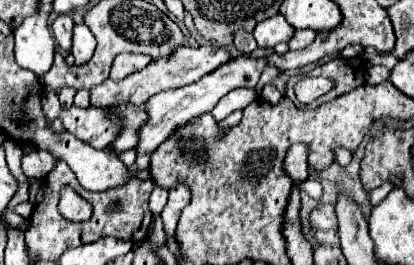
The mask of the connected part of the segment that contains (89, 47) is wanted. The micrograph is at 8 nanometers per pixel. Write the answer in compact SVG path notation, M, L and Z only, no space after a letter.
M76 24L76 28L74 28L74 40L72 40L74 64L76 66L86 64L86 60L90 60L94 56L94 50L96 50L96 38L90 32L90 28L86 24Z

